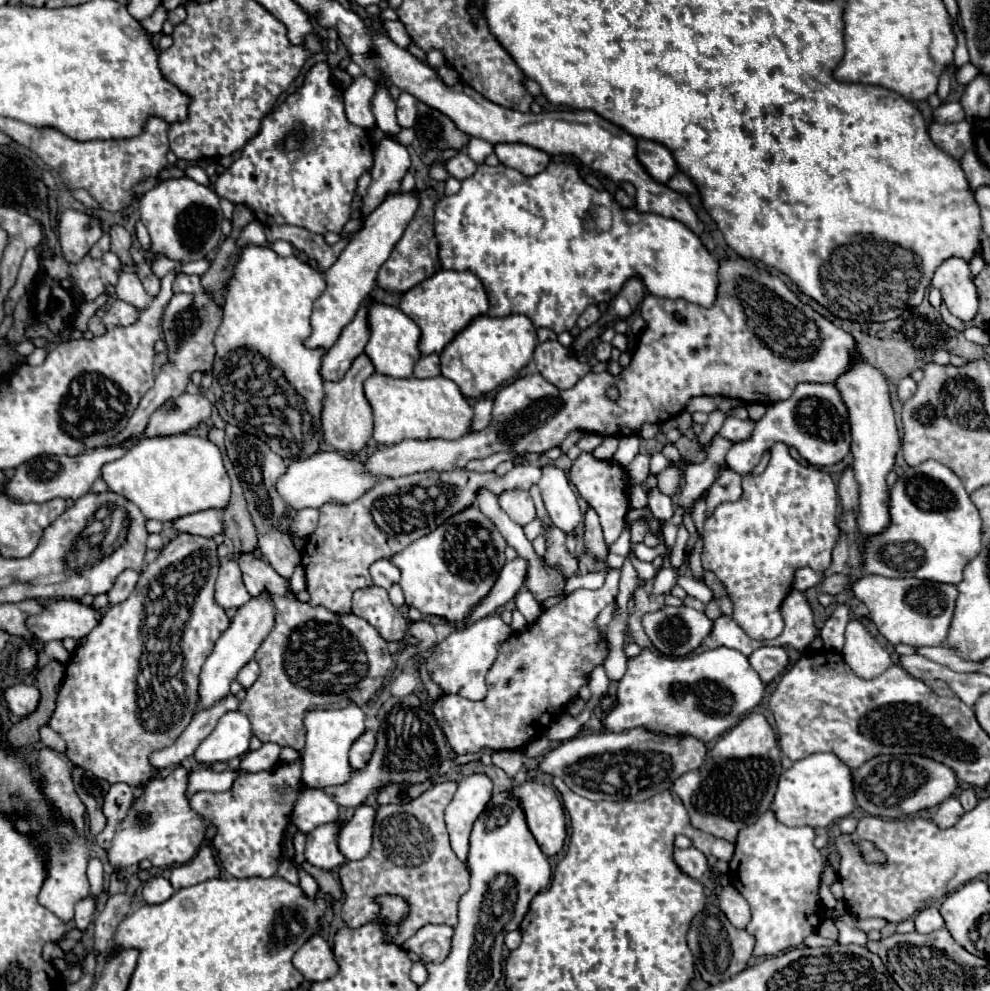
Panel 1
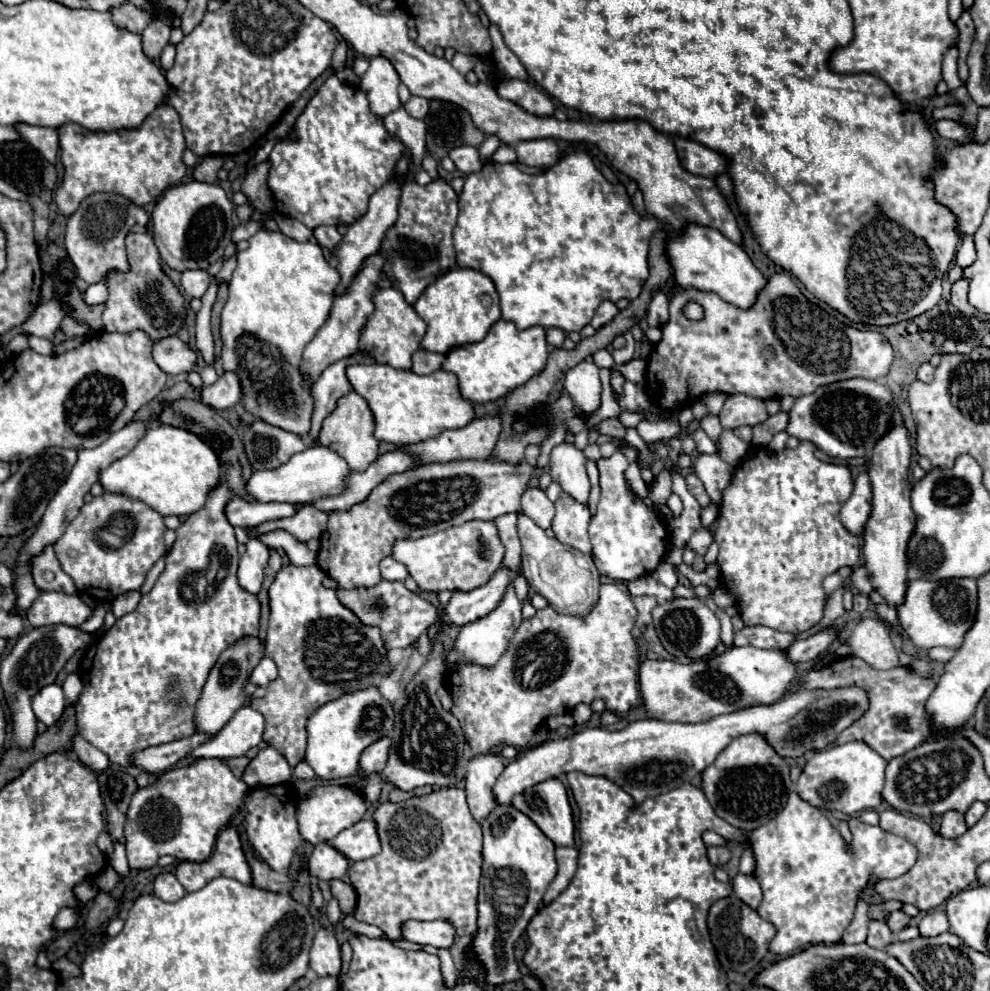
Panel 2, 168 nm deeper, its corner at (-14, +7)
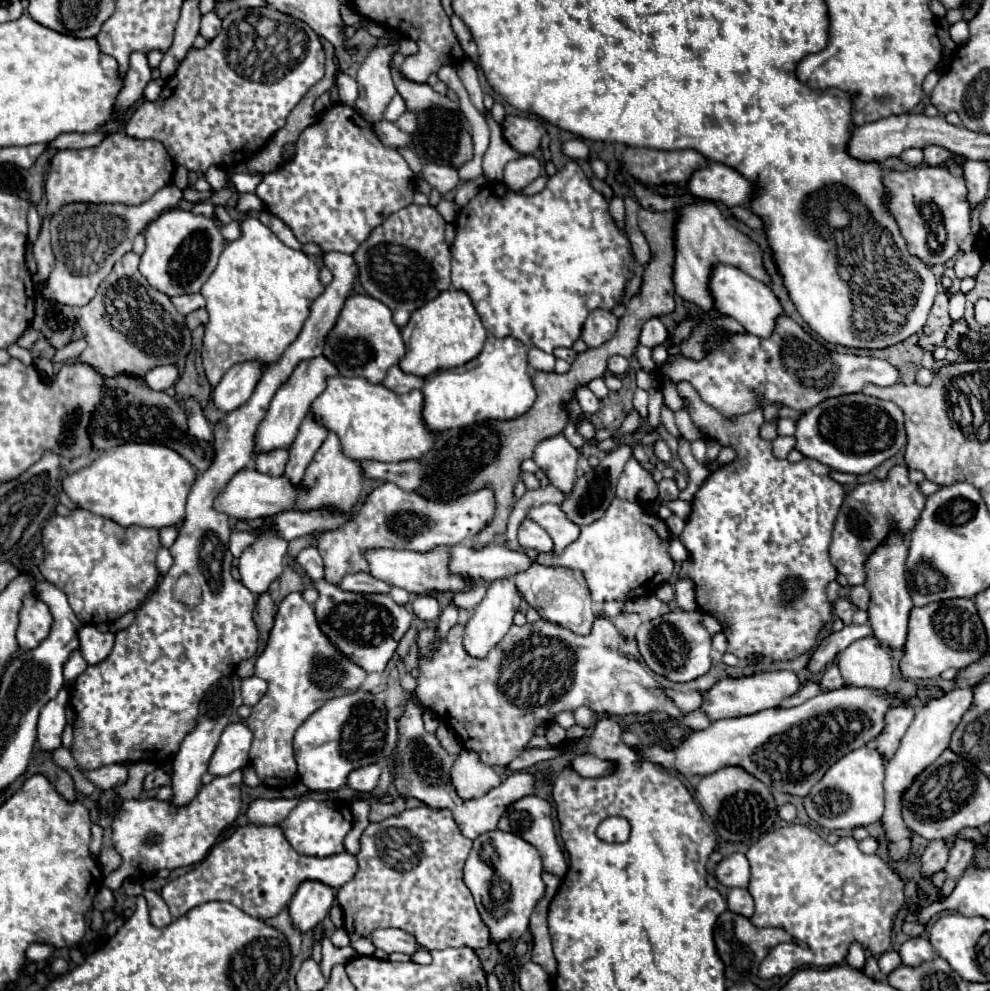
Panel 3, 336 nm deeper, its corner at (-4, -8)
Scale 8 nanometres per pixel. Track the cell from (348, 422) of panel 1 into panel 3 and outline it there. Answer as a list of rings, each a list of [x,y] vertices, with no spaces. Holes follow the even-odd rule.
[[[330,434],[322,448],[316,452],[314,460],[310,462],[308,470],[306,470],[306,476],[302,478],[300,482],[300,488],[298,488],[298,498],[296,498],[296,504],[294,504],[294,510],[300,510],[300,512],[310,512],[310,510],[318,510],[318,508],[332,508],[336,512],[350,512],[356,502],[360,500],[360,492],[362,492],[362,470],[360,470],[360,462],[356,460],[350,460],[342,454],[342,448],[340,448],[340,440],[338,436]]]

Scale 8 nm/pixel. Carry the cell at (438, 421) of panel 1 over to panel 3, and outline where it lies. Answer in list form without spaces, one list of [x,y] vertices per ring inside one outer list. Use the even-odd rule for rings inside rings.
[[[332,376],[326,378],[326,390],[318,400],[314,400],[310,414],[328,432],[340,438],[344,456],[352,460],[378,460],[378,462],[402,462],[418,460],[430,450],[436,434],[432,434],[422,418],[422,392],[414,390],[410,394],[396,394],[382,384],[370,384],[362,378]]]

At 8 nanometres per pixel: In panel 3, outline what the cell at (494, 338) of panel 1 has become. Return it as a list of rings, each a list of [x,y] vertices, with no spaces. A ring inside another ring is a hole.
[[[488,336],[482,352],[462,368],[440,370],[424,380],[422,420],[430,432],[464,428],[478,420],[512,420],[534,404],[528,374],[528,348],[514,338]]]

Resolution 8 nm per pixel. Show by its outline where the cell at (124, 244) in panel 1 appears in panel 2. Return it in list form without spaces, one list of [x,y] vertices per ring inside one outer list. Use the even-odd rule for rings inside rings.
[[[128,233],[126,251],[130,273],[114,273],[108,277],[110,297],[106,301],[106,311],[102,313],[106,331],[130,333],[134,329],[144,329],[154,341],[176,335],[186,317],[186,307],[178,289],[172,285],[168,275],[164,275],[162,265],[158,267],[158,249],[152,237],[148,233]]]

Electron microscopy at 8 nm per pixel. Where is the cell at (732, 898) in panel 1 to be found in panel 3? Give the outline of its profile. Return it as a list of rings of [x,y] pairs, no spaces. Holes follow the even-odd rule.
[[[732,888],[728,892],[728,908],[736,914],[750,918],[754,912],[754,900],[746,888]]]

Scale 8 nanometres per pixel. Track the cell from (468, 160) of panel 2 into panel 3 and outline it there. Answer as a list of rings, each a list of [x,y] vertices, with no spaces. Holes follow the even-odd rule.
[[[434,162],[422,166],[422,178],[424,178],[432,188],[436,188],[440,194],[454,190],[454,188],[460,184],[460,178],[458,178],[456,168],[442,166],[442,164],[434,164]]]

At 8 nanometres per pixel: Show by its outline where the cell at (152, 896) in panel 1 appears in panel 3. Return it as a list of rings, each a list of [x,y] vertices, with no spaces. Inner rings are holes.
[[[144,892],[146,900],[148,900],[148,908],[150,908],[150,922],[156,926],[156,928],[162,928],[162,926],[168,926],[172,922],[172,916],[168,912],[168,906],[166,902],[162,900],[160,894],[156,892]]]

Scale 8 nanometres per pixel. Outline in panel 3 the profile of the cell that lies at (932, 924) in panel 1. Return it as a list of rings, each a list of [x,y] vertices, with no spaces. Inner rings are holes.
[[[924,936],[910,938],[908,942],[904,942],[904,944],[900,946],[898,954],[900,954],[904,966],[920,966],[922,962],[934,960],[934,956],[936,956],[934,950],[930,948],[928,938],[924,938]]]

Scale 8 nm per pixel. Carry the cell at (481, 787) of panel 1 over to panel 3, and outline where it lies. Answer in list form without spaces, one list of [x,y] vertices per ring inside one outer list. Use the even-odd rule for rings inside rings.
[[[462,750],[456,758],[452,770],[452,784],[456,786],[458,796],[462,798],[480,798],[494,786],[502,784],[502,778],[496,774],[496,770],[488,764],[484,764],[478,756],[478,752]]]

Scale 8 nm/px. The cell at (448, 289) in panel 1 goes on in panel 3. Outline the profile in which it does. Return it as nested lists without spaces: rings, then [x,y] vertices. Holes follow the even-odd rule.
[[[446,290],[412,314],[408,324],[402,328],[402,338],[406,344],[406,356],[398,366],[406,374],[426,378],[438,370],[464,366],[466,362],[476,358],[484,346],[486,330],[466,292]]]

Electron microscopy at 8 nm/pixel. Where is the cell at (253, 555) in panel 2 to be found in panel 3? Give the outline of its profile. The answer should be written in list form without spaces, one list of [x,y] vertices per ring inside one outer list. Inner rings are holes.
[[[274,528],[260,532],[256,542],[240,556],[238,570],[242,584],[250,588],[252,594],[264,594],[268,586],[282,574],[286,552],[288,542],[280,538]]]

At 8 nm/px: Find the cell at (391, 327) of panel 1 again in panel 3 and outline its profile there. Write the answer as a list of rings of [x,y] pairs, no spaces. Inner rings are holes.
[[[350,294],[324,344],[324,358],[338,368],[340,376],[360,376],[372,384],[378,384],[404,354],[406,346],[400,336],[400,328],[392,322],[390,308],[372,296]]]

